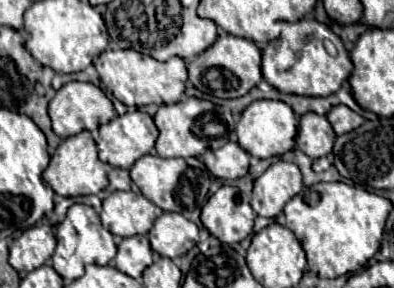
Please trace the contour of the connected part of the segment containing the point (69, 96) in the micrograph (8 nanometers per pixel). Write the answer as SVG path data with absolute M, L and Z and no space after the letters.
M70 81L66 85L62 85L54 99L50 101L48 105L48 115L52 119L52 129L58 137L66 139L66 137L72 137L84 129L88 131L94 131L98 129L102 123L108 123L110 119L114 119L116 111L114 111L114 105L112 101L104 95L104 91L92 83L80 83L80 81Z

